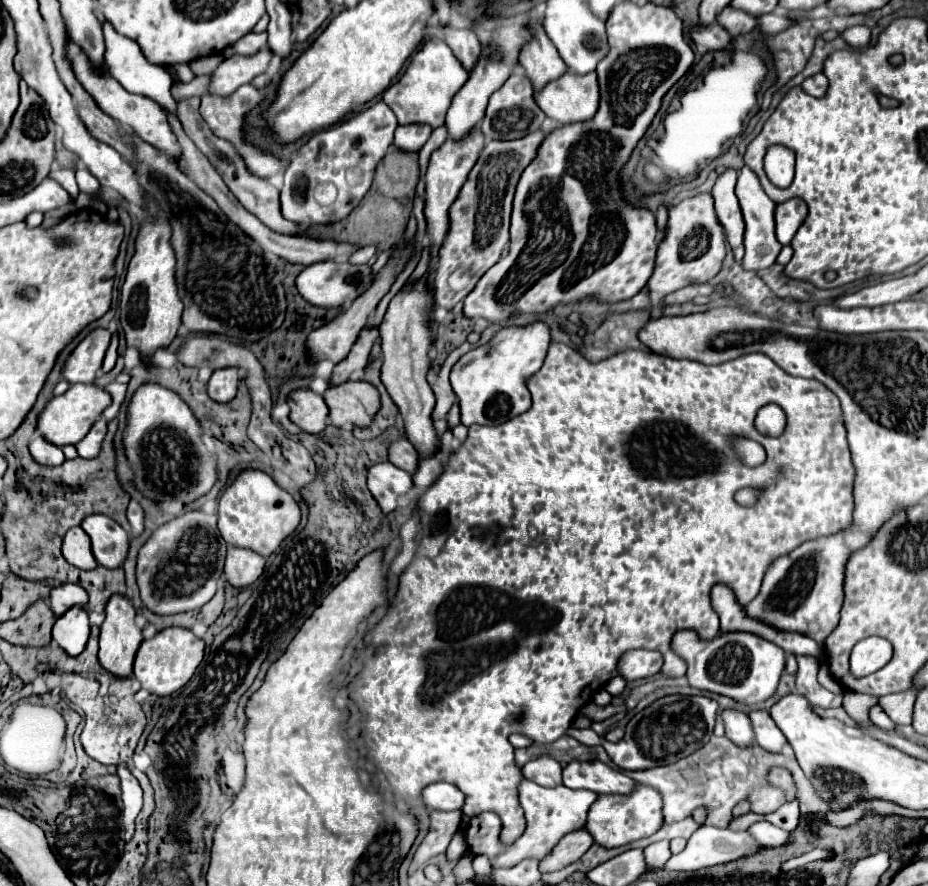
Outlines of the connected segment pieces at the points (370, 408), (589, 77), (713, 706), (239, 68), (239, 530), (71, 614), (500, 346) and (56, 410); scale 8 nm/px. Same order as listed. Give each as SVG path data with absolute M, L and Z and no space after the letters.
M348 380L340 386L330 386L324 392L324 400L330 408L330 422L336 428L346 424L368 428L380 410L380 392L374 384L364 380Z
M566 72L558 80L548 82L542 90L534 92L534 102L548 116L560 124L590 120L598 110L600 90L596 72L576 74Z
M664 696L638 712L626 726L626 734L620 742L612 744L604 737L597 735L591 728L569 728L567 735L575 738L586 746L604 746L608 756L622 770L646 770L654 766L674 764L680 758L690 756L698 748L702 748L714 730L718 704L706 696Z
M262 48L254 56L232 56L218 64L218 68L210 74L208 94L214 96L230 96L242 84L250 84L258 74L266 72L272 52Z
M244 470L236 482L222 492L218 516L220 536L228 544L254 550L256 554L268 558L282 544L282 540L298 528L300 506L262 470Z
M70 608L62 618L56 620L52 628L52 640L68 656L80 656L86 648L88 636L90 636L90 624L84 608Z
M532 322L524 328L510 326L492 338L486 346L470 350L462 356L450 374L454 394L458 396L462 424L498 426L530 408L530 392L526 388L528 376L540 370L546 350L550 346L550 330L546 322Z
M74 384L74 386L70 386L70 390L66 394L52 398L44 406L44 410L38 414L38 432L42 434L42 438L46 442L50 442L58 448L62 448L66 444L78 444L82 440L82 436L92 428L96 416L102 414L102 408L106 408L106 404L110 404L110 396L106 396L100 386Z

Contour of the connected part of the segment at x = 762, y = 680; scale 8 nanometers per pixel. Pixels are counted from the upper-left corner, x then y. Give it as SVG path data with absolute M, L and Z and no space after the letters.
M676 632L674 652L678 652L688 662L686 678L690 686L698 690L708 690L714 694L728 696L740 704L758 704L768 700L776 688L786 666L786 654L774 644L746 632L730 632L726 636L718 634L710 642L702 642L696 632Z

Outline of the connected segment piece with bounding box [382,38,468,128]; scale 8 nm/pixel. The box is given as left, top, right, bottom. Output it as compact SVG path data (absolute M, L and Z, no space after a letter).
M432 38L420 46L400 80L382 94L382 100L392 108L398 124L428 124L430 128L438 128L444 124L444 116L452 104L452 98L462 88L466 78L468 74L450 52L450 46L444 40Z

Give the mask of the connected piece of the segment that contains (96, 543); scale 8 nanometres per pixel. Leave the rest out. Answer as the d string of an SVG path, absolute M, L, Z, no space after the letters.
M88 516L82 528L92 538L92 552L98 564L106 568L120 568L128 554L128 534L126 530L106 516Z

